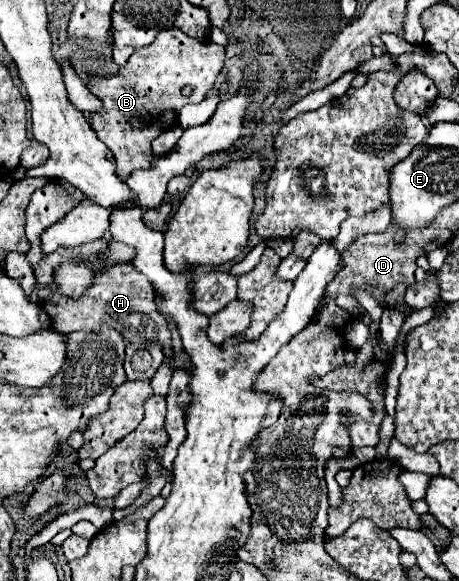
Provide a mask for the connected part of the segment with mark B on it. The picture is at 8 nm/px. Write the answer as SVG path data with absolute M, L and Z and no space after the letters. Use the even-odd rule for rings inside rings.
M169 29L159 33L151 45L137 49L125 67L119 67L115 75L87 77L89 91L103 103L103 107L91 115L89 123L97 131L99 139L113 151L117 177L121 181L125 181L135 169L151 167L151 161L155 157L151 149L153 139L175 125L181 107L189 103L201 103L205 99L223 67L223 59L225 47L211 41L197 41L179 29ZM185 85L191 85L195 89L193 95L183 95ZM155 109L163 109L157 119Z

